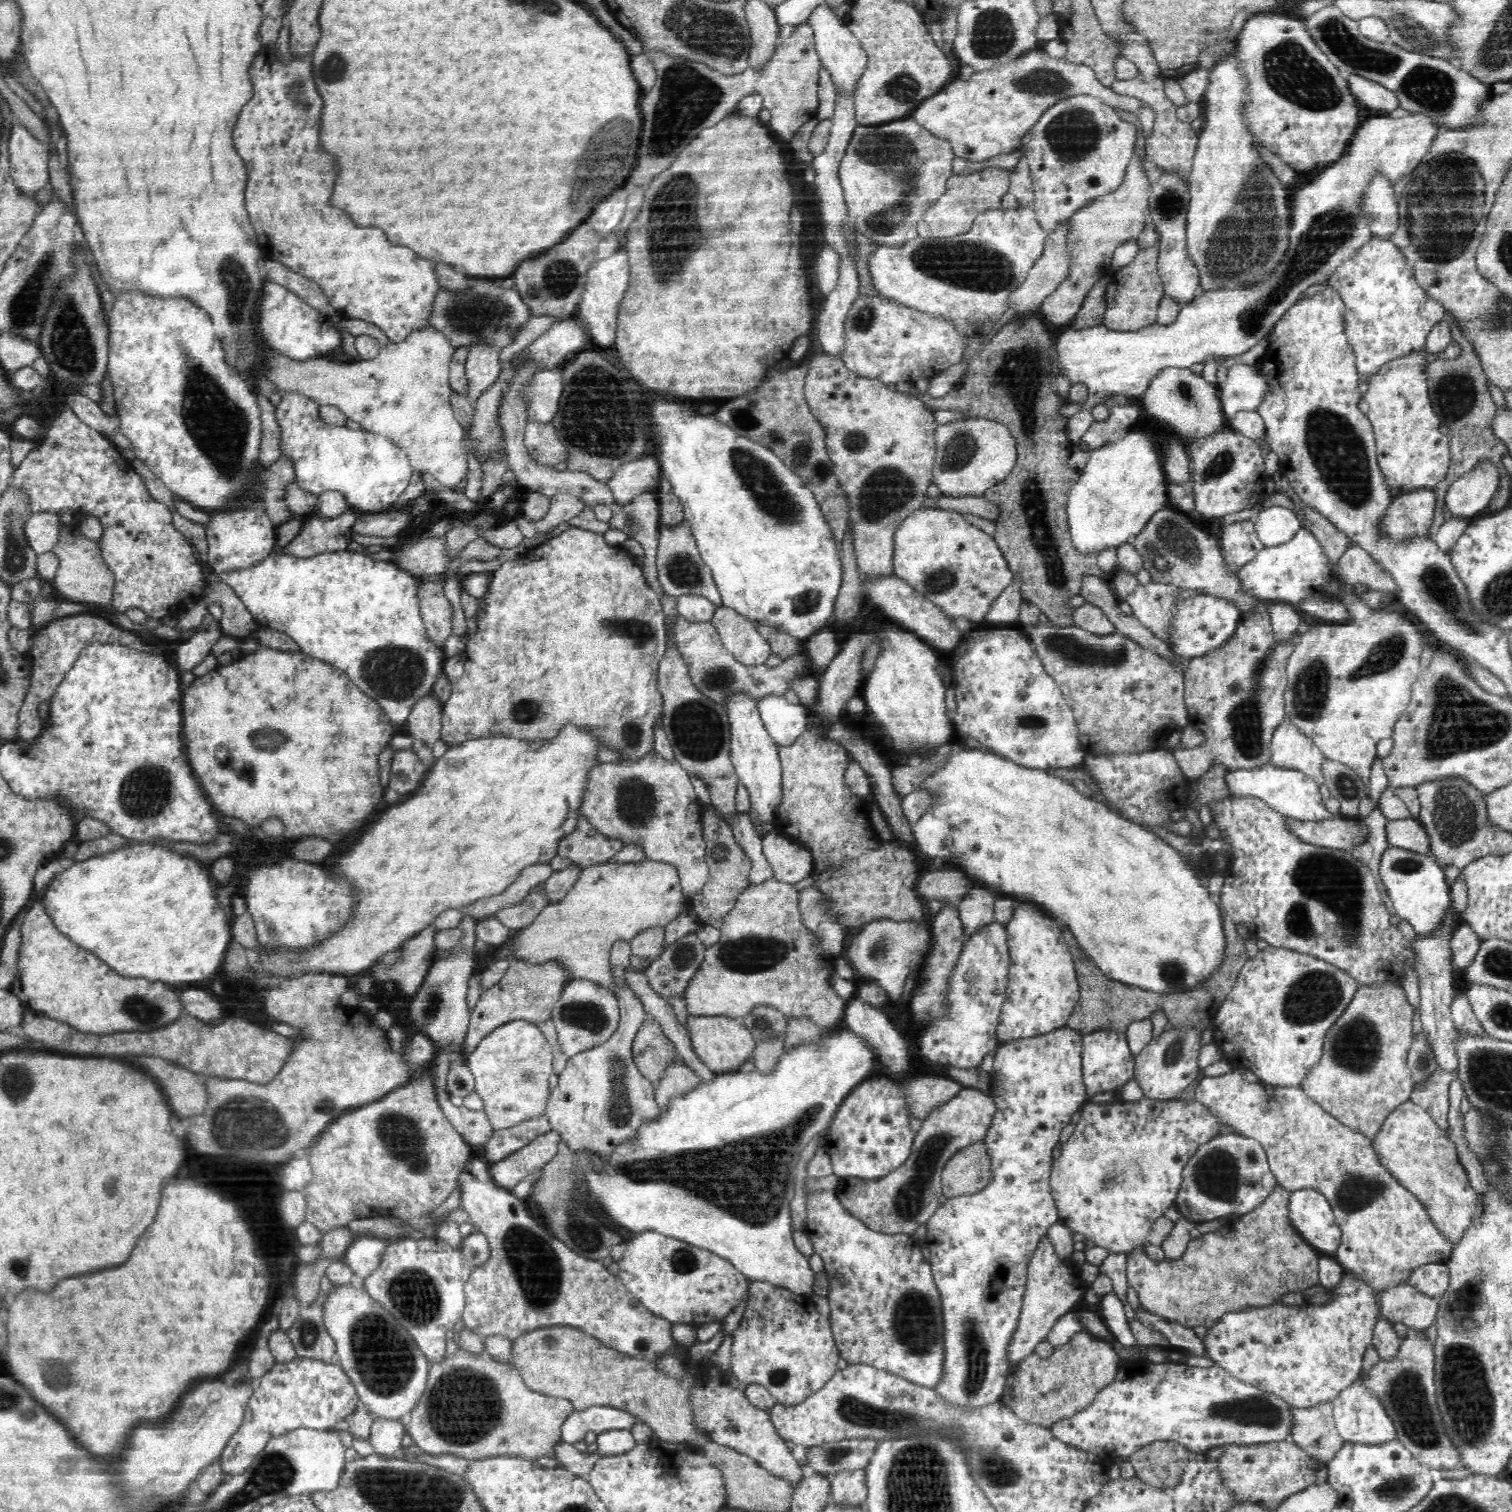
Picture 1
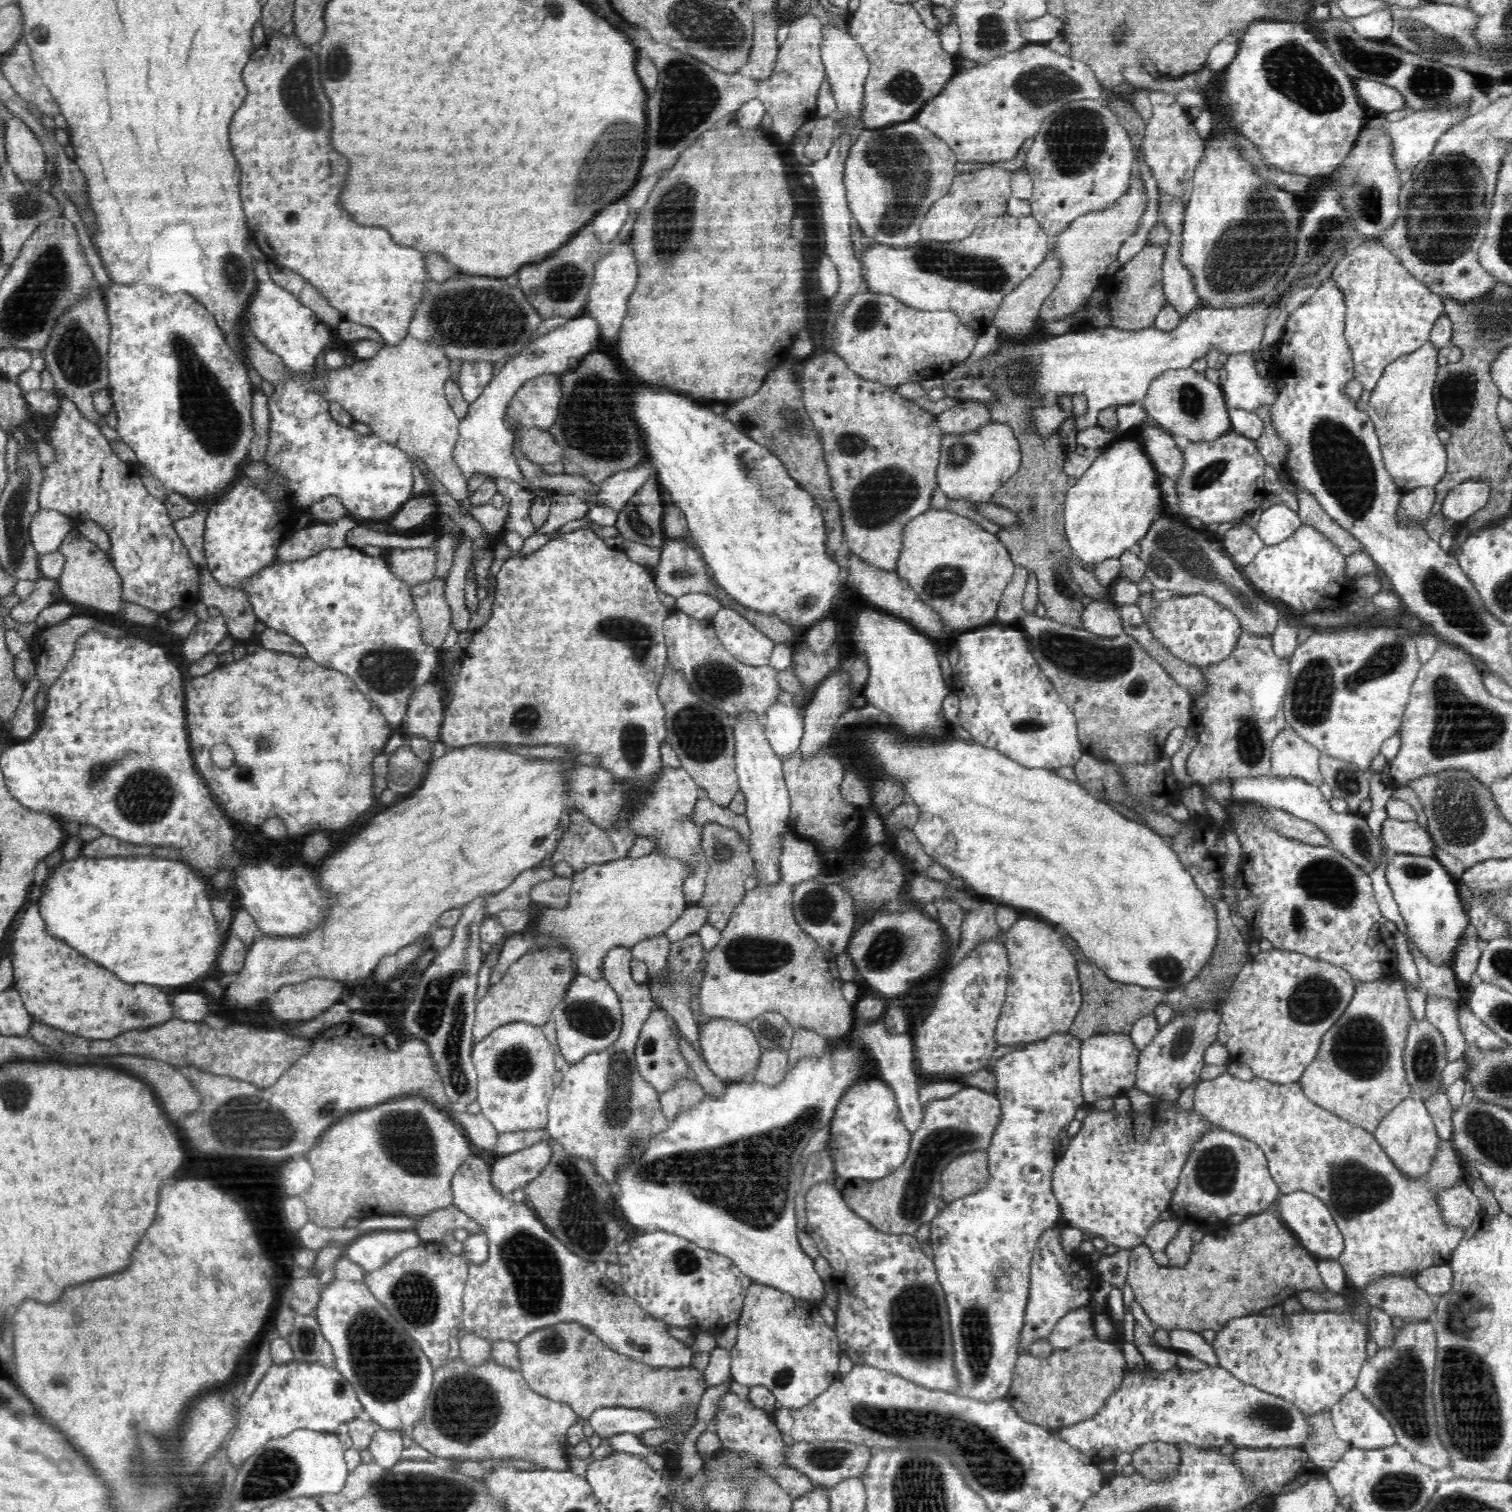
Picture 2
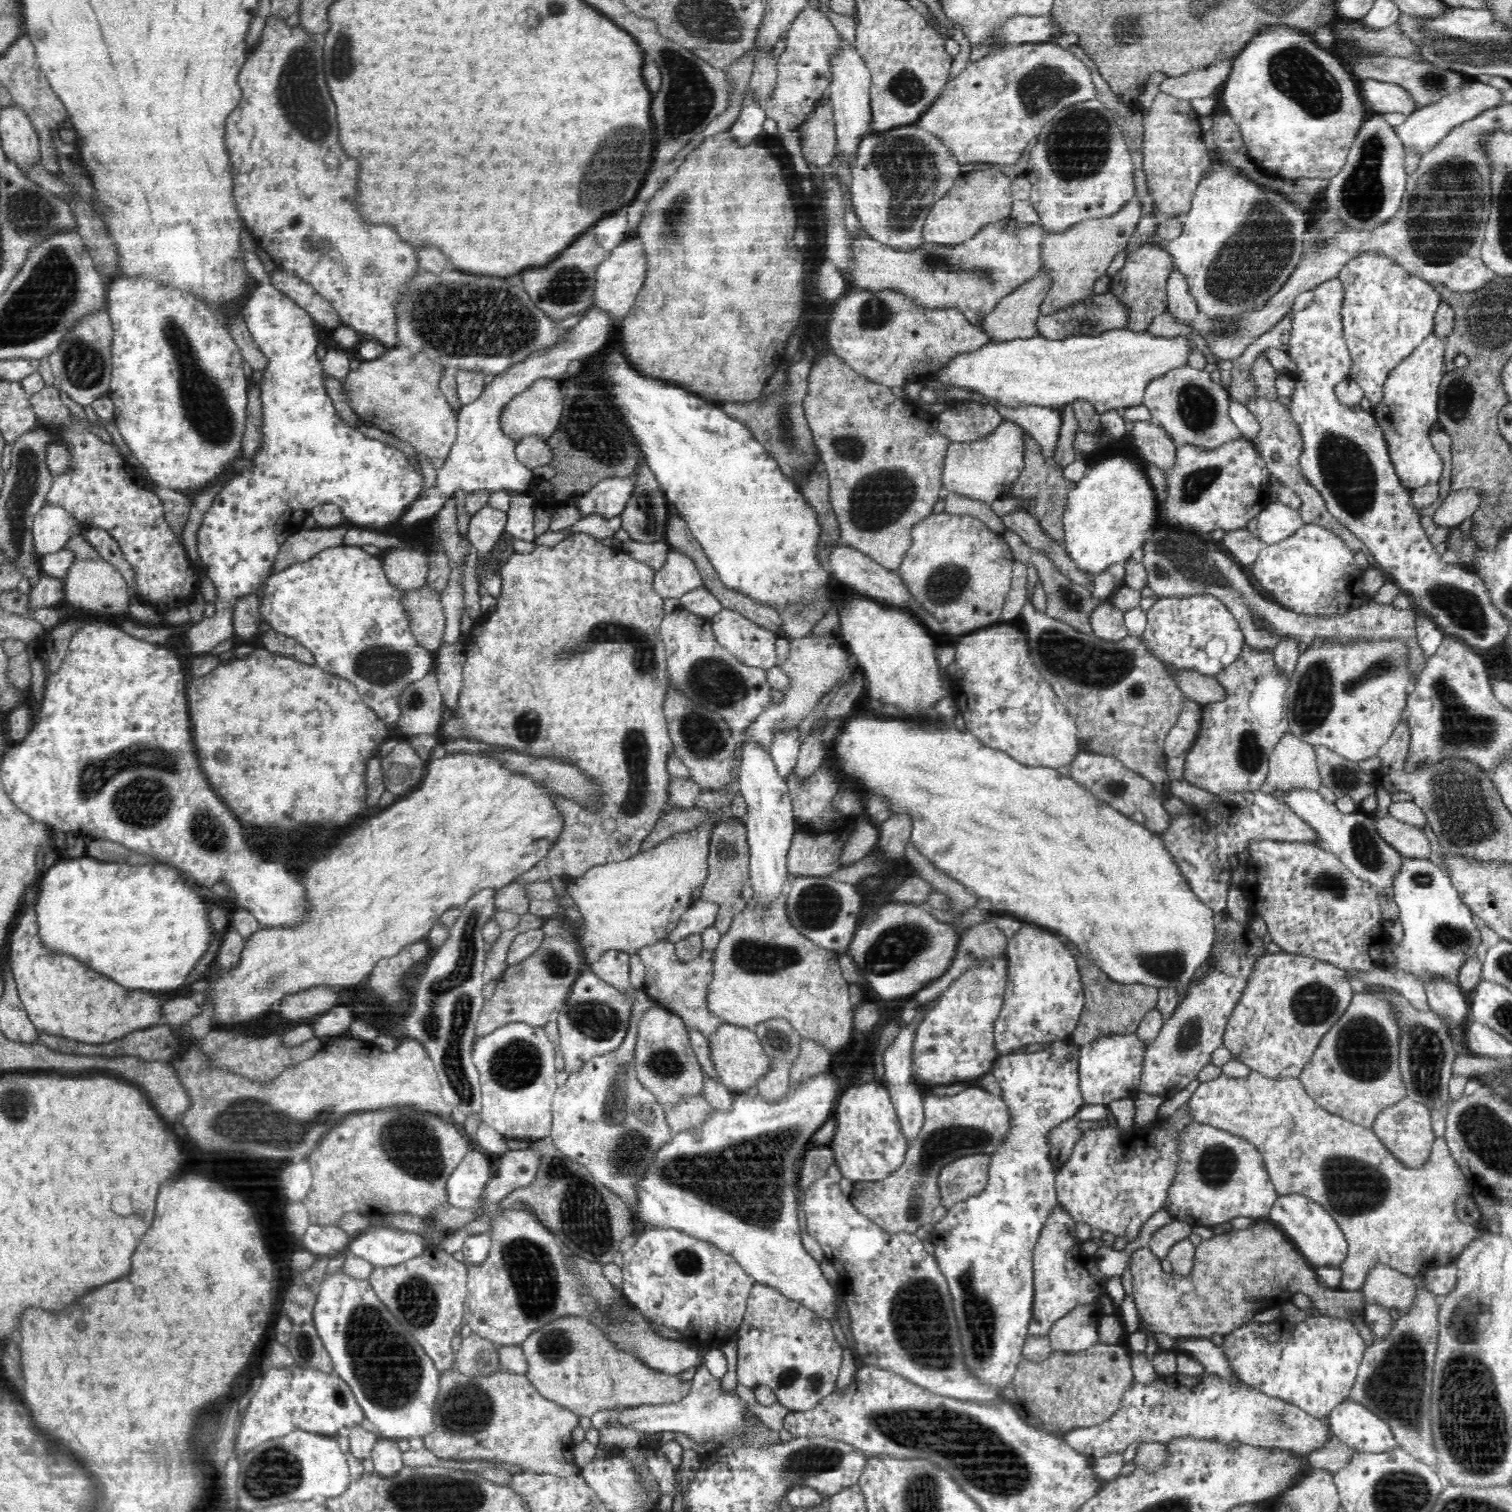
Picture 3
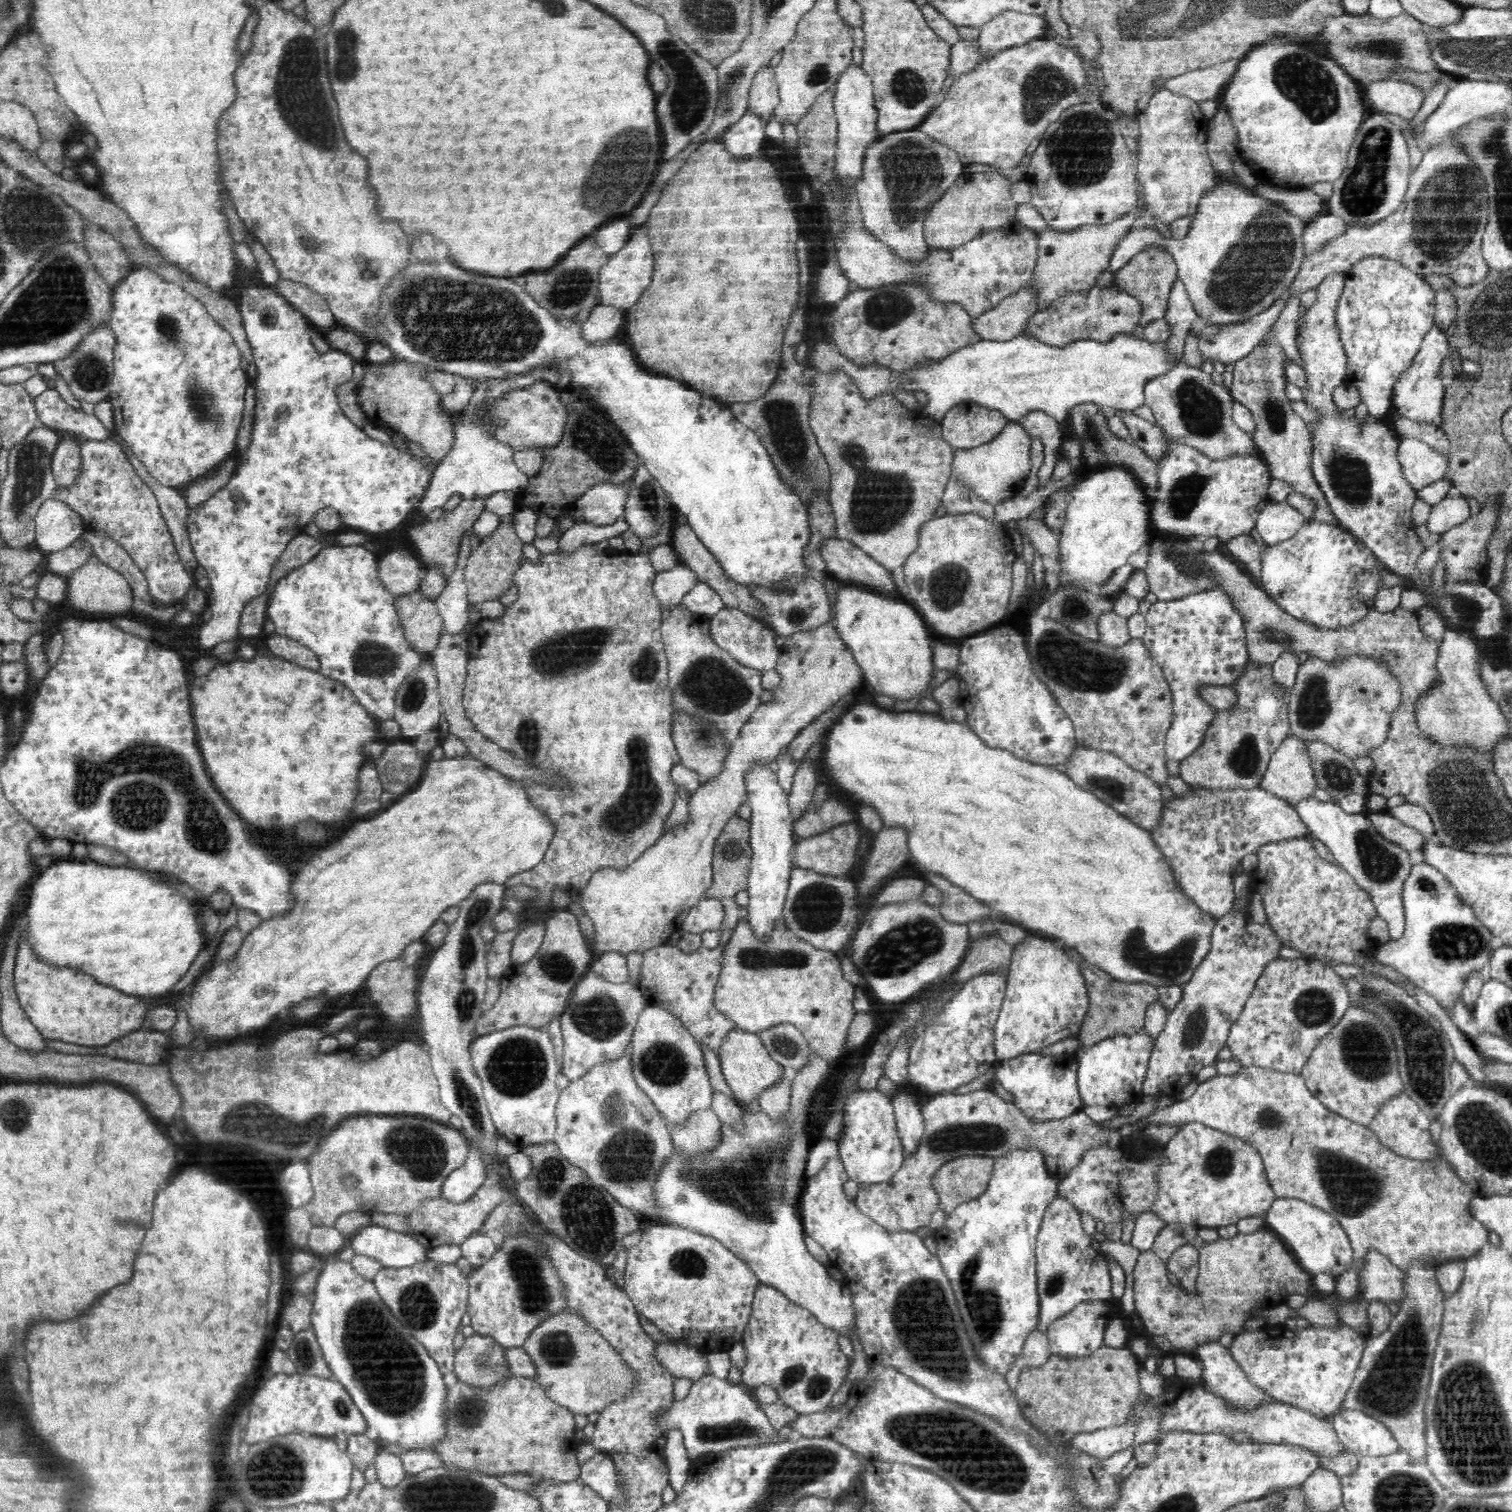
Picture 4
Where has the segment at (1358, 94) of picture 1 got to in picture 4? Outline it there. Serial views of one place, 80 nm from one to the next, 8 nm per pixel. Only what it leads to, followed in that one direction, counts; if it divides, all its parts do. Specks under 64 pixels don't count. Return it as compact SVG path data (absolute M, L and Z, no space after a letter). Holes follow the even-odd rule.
M1380 80L1366 86L1366 96L1378 112L1398 114L1406 120L1412 120L1420 110L1423 100L1423 88L1420 86L1394 81Z

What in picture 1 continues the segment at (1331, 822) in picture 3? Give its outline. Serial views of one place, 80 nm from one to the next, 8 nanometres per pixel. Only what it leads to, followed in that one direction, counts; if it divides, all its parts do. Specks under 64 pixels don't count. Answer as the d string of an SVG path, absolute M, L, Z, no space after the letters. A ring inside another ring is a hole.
M1270 763L1262 769L1225 772L1224 780L1230 794L1240 798L1260 799L1285 817L1316 822L1328 822L1336 818L1336 815L1327 812L1323 805L1318 791L1319 784L1300 771L1277 769Z

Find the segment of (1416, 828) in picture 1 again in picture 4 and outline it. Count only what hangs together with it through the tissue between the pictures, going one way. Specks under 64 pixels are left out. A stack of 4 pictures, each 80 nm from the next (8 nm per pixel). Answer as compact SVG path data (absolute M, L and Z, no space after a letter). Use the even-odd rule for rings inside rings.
M1388 811L1366 812L1372 826L1384 838L1406 848L1408 852L1420 852L1421 846L1426 844L1426 838L1415 828L1400 822Z

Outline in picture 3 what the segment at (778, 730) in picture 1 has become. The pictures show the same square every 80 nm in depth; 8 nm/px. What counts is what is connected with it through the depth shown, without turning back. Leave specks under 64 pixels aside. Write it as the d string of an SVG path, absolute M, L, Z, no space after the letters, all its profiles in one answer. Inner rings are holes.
M792 728L788 732L778 732L774 746L770 750L770 756L778 767L780 777L785 778L794 771L797 765L800 744L800 730Z

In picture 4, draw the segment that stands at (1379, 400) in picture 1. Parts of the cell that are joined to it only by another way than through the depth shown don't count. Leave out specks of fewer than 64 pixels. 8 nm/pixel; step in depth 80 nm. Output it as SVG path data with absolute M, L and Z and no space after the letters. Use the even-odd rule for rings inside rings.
M1433 324L1432 328L1424 335L1420 350L1415 356L1414 366L1408 367L1407 371L1403 372L1402 378L1395 384L1394 406L1390 408L1390 411L1383 418L1380 418L1385 424L1388 424L1390 429L1394 430L1390 424L1396 418L1410 418L1410 420L1422 424L1422 422L1432 422L1440 414L1444 400L1444 388L1446 387L1445 379L1440 377L1440 366L1442 366L1442 361L1446 358L1446 354L1448 354L1448 339L1446 333L1439 326ZM1405 436L1399 440L1398 457L1404 479L1418 490L1443 479L1449 462L1427 443Z

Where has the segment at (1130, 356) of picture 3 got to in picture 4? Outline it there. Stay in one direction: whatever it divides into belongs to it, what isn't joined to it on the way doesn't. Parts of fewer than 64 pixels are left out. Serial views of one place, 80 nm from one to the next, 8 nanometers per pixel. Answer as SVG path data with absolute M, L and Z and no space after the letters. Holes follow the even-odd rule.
M1138 334L1132 335L1116 335L1115 338L1110 339L1107 343L1099 343L1092 340L1077 340L1074 343L1070 343L1066 347L1054 347L1050 344L1043 343L1042 341L1034 338L1030 338L1028 336L1016 336L1016 338L1012 338L1012 340L997 341L997 340L984 340L981 339L980 342L976 342L976 344L968 345L964 348L960 348L956 352L950 354L950 356L946 356L946 358L942 358L942 360L924 360L921 361L920 364L916 364L913 368L905 369L904 372L892 372L891 368L886 368L882 364L868 364L868 365L860 365L856 364L854 360L851 360L850 357L844 356L842 352L838 354L837 348L836 352L834 352L834 346L832 344L828 344L828 342L820 342L820 344L816 344L816 348L810 354L810 362L808 362L808 368L812 368L812 381L813 376L819 372L830 372L834 369L844 369L852 379L854 379L854 383L858 385L858 389L860 389L860 393L862 393L862 397L866 397L866 399L873 399L881 394L894 394L898 388L906 388L906 390L910 390L910 392L916 392L916 390L922 390L922 392L926 392L928 396L926 398L930 398L930 402L924 402L926 407L926 414L928 414L928 418L934 420L942 420L948 411L952 410L954 407L959 406L960 403L978 403L978 405L986 408L990 408L994 411L1000 411L1009 421L1012 423L1017 423L1018 419L1021 419L1027 412L1033 410L1040 410L1048 414L1048 416L1052 416L1052 418L1056 419L1058 423L1062 424L1062 426L1066 426L1066 418L1070 417L1071 408L1076 407L1082 403L1094 403L1097 404L1100 408L1107 412L1119 412L1122 411L1135 411L1137 408L1144 406L1145 404L1145 395L1143 394L1145 384L1156 376L1160 376L1160 374L1164 374L1168 372L1168 370L1172 370L1174 366L1176 366L1179 362L1178 359L1174 359L1174 357L1170 357L1168 355L1168 351L1166 351L1166 343L1165 342L1157 342L1150 343Z

